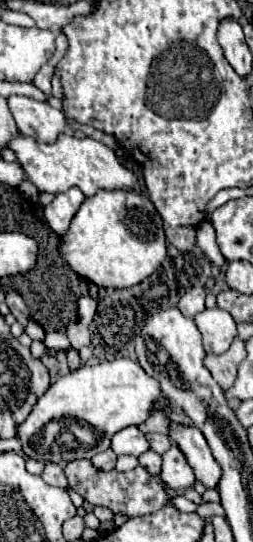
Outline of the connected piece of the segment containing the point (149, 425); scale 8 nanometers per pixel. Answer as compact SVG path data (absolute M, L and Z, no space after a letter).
M153 410L153 414L139 426L139 430L143 434L149 434L149 432L161 432L161 434L167 434L167 426L169 426L169 418L157 410Z

